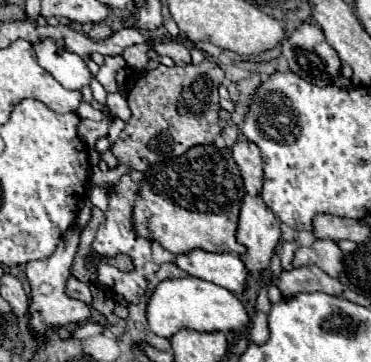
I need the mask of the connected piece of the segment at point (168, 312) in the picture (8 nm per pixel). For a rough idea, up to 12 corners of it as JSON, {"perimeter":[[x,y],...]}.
{"perimeter":[[188,276],[162,280],[148,326],[242,332],[248,312],[226,288]]}

